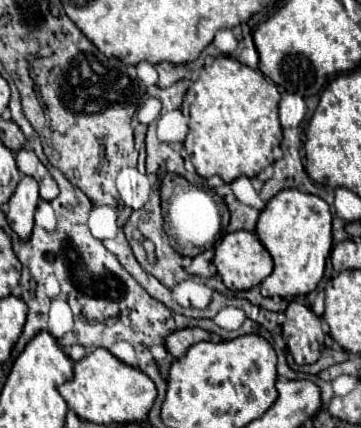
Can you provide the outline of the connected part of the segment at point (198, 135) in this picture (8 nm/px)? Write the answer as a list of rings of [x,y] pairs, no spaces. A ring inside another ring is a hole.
[[[219,55],[201,71],[185,99],[190,104],[191,121],[183,147],[201,177],[219,175],[225,183],[231,183],[241,175],[255,177],[275,161],[273,147],[283,139],[277,117],[279,91],[259,71],[233,57]]]

